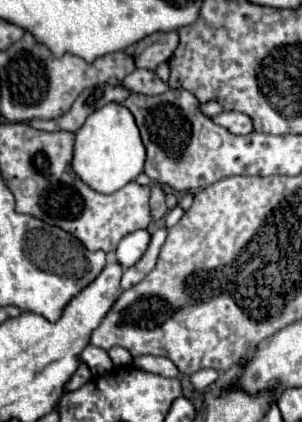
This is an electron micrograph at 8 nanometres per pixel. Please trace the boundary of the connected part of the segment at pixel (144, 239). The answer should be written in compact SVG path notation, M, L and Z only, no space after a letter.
M146 229L144 231L134 231L132 235L126 235L120 241L120 249L116 249L116 261L124 269L136 265L140 261L140 257L144 255L146 247L148 247L148 239L150 239L150 233Z

